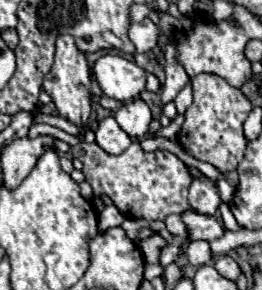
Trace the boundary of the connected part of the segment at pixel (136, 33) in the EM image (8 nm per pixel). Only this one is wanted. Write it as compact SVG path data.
M146 17L144 21L128 27L128 37L136 47L136 53L146 53L156 47L156 25Z

